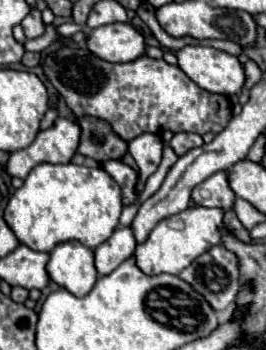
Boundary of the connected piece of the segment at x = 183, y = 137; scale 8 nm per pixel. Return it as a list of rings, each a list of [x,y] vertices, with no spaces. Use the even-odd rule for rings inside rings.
[[[178,132],[174,134],[174,138],[170,140],[170,146],[174,148],[174,152],[178,156],[186,154],[188,150],[196,148],[196,146],[202,146],[202,136],[200,134],[192,134],[192,132]]]

